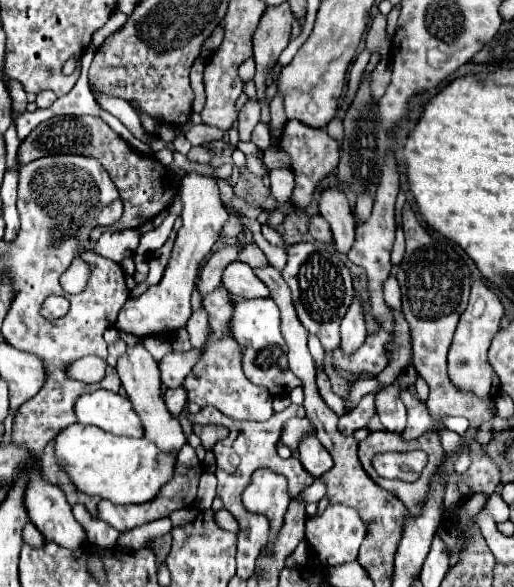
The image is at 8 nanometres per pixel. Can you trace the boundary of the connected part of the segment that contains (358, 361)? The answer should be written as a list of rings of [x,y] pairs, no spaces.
[[[379,330],[367,336],[365,344],[351,358],[343,358],[343,352],[337,348],[333,354],[333,366],[349,370],[349,372],[379,374],[387,366],[387,356],[383,350],[387,342],[389,342],[389,334],[385,330]]]

